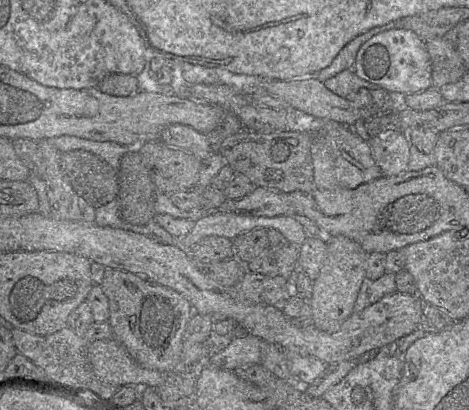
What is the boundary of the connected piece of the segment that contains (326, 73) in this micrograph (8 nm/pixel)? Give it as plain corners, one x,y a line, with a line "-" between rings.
400,20
389,22
383,26
374,27
369,31
355,37
340,50
329,66
317,73
316,79
323,83
327,79
344,70
353,69
357,52
362,44
364,44
373,36
391,29
402,29
400,28

